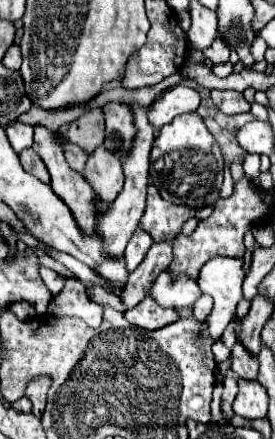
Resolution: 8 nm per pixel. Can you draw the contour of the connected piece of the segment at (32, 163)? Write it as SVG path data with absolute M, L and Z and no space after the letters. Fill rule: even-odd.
M29 147L25 153L21 153L19 159L21 159L21 165L23 165L23 169L25 169L27 173L35 175L35 177L37 177L39 181L43 181L43 183L49 183L47 167L43 167L43 161L39 159L39 155L35 155L35 151L33 151L31 147Z

